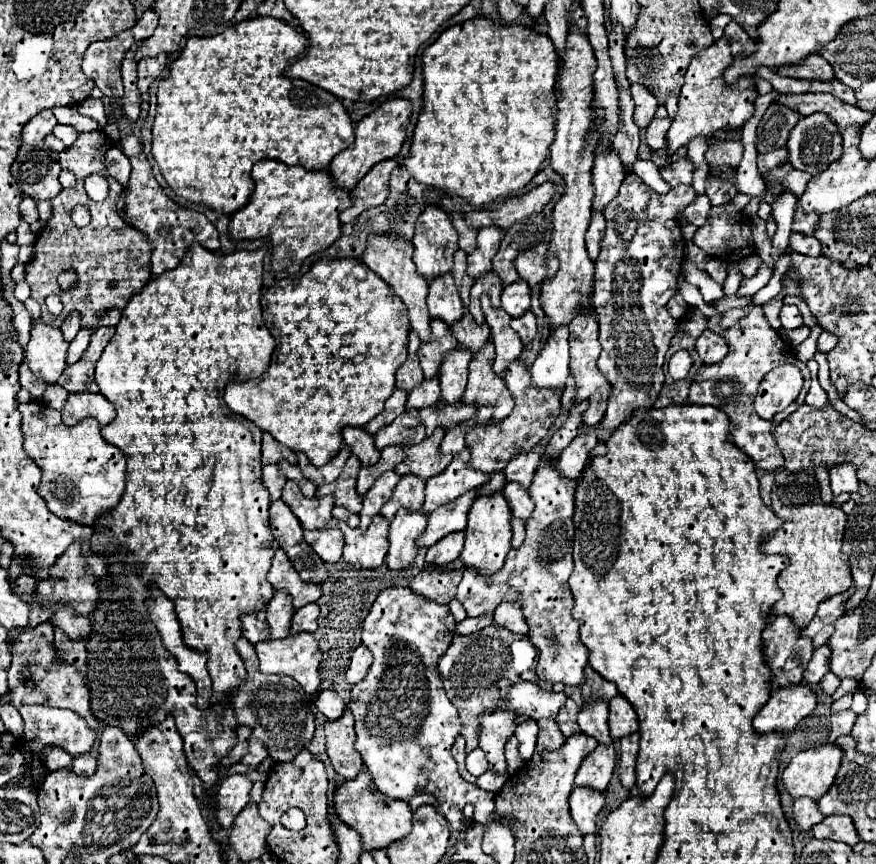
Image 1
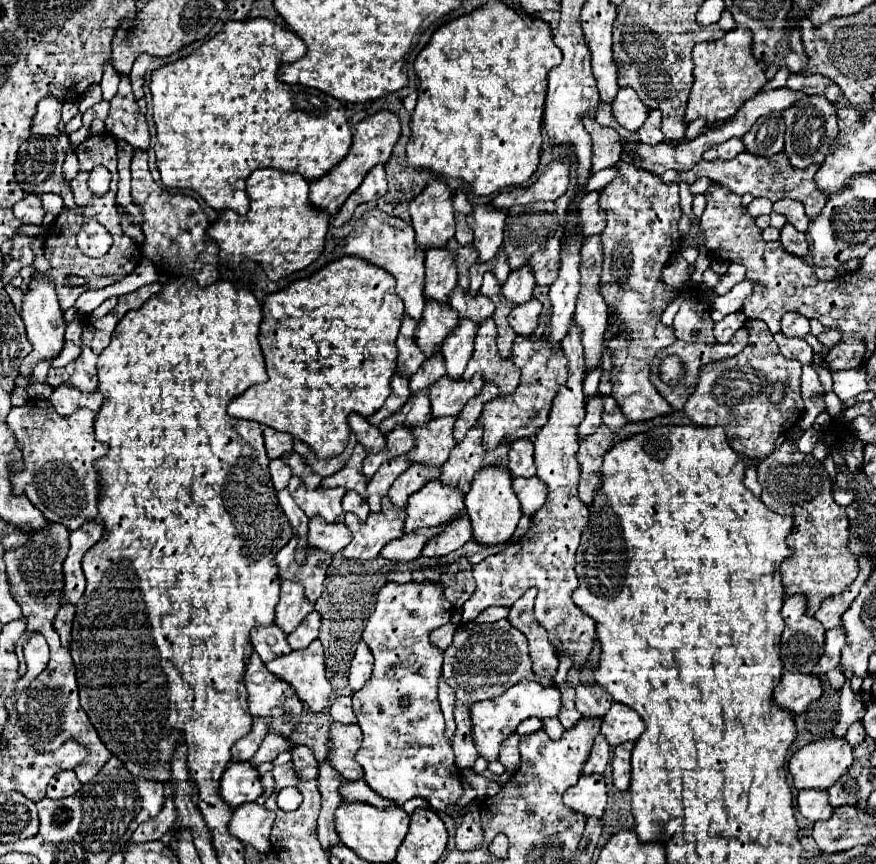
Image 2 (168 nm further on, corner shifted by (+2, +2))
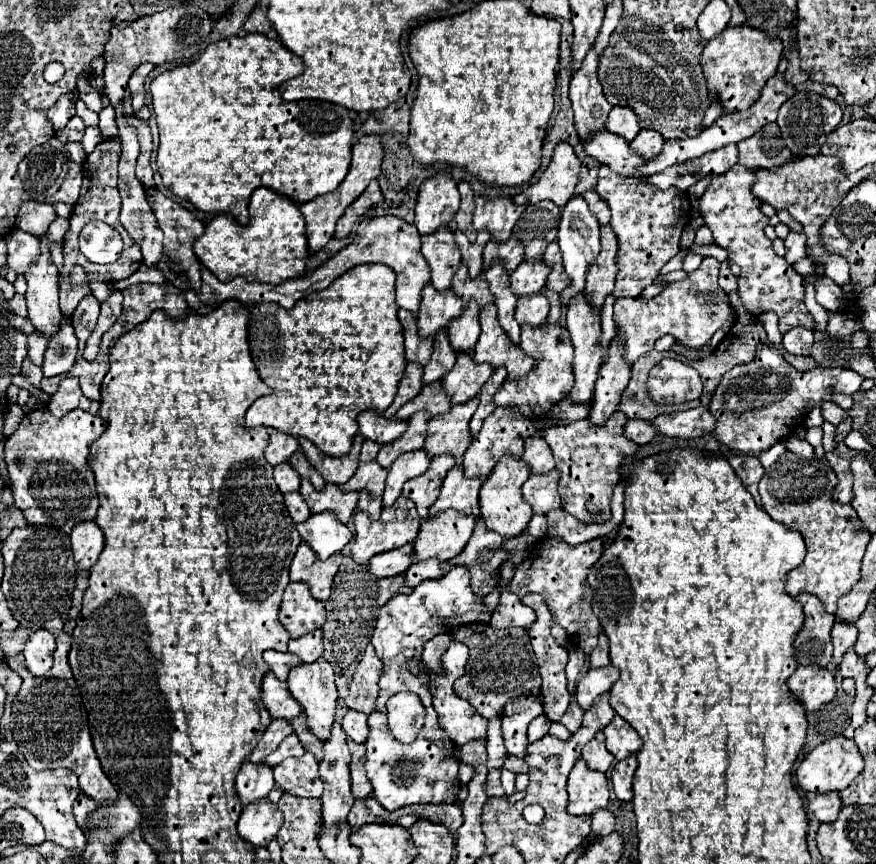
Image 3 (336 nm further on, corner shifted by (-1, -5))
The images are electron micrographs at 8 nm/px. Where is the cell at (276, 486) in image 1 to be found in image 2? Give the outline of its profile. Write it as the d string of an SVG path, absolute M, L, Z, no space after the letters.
M273 459L271 465L269 465L269 469L271 469L271 477L273 477L275 489L277 489L277 491L285 489L287 483L289 483L289 479L291 479L291 475L293 475L293 473L291 473L291 467L289 467L283 459Z

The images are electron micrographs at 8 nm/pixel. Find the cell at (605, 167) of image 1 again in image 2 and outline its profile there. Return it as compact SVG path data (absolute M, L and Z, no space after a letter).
M583 115L585 131L591 135L593 157L591 157L591 171L599 171L605 167L615 165L621 159L621 137L615 129L599 125L593 117Z

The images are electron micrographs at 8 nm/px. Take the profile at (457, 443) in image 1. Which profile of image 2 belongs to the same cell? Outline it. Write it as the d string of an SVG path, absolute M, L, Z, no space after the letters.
M475 397L471 399L463 411L457 415L457 423L455 423L455 429L453 429L453 435L457 441L463 441L465 433L477 423L479 415L481 415L481 409L483 409L483 399L481 397Z

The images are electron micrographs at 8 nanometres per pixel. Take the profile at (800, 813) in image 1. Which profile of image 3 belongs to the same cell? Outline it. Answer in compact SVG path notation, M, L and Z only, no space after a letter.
M806 794L808 810L816 816L818 822L834 822L838 818L838 812L842 808L840 796L836 794Z

